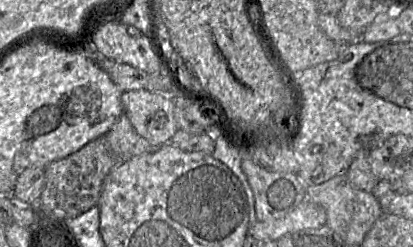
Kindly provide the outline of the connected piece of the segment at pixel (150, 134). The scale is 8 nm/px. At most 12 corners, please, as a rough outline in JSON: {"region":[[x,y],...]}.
{"region":[[124,91],[122,106],[152,146],[177,132],[168,95]]}

